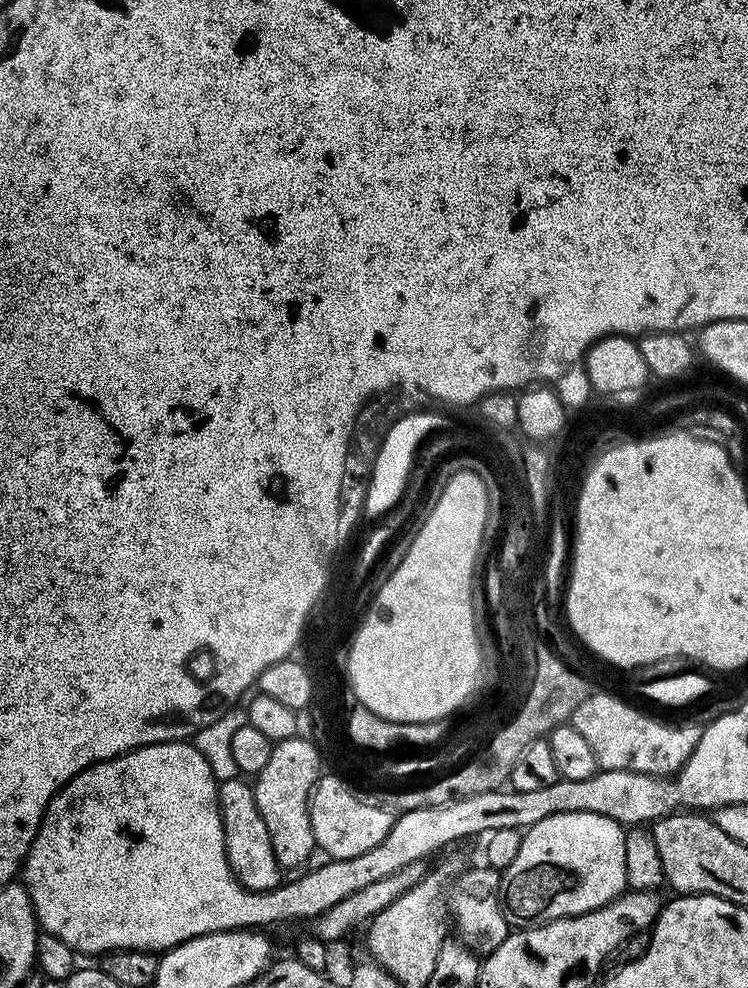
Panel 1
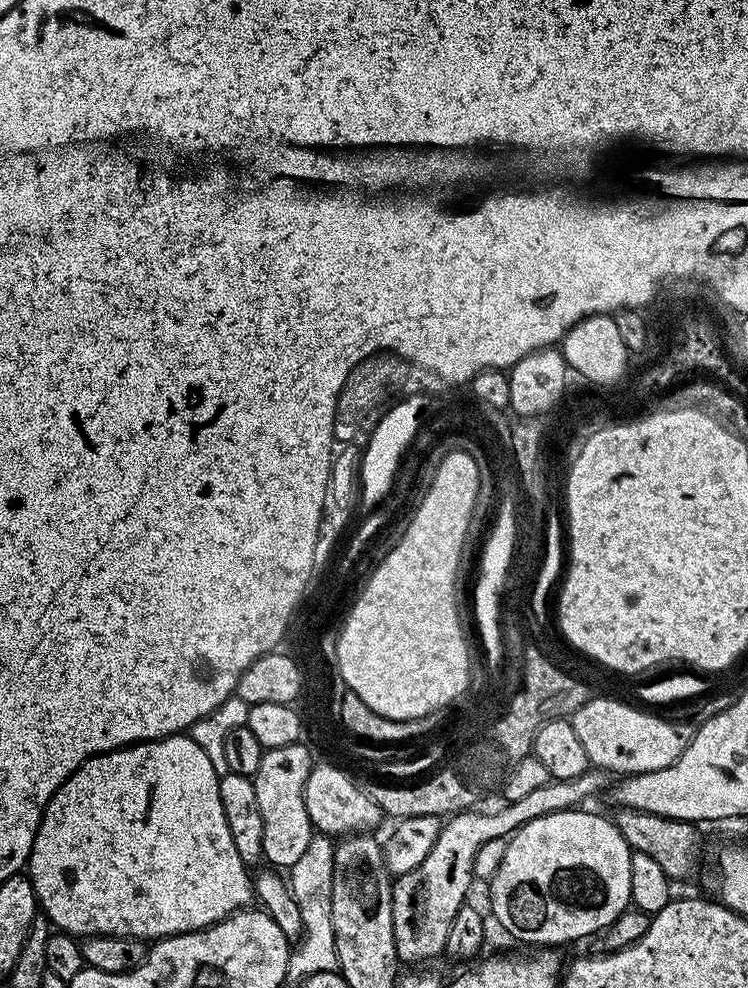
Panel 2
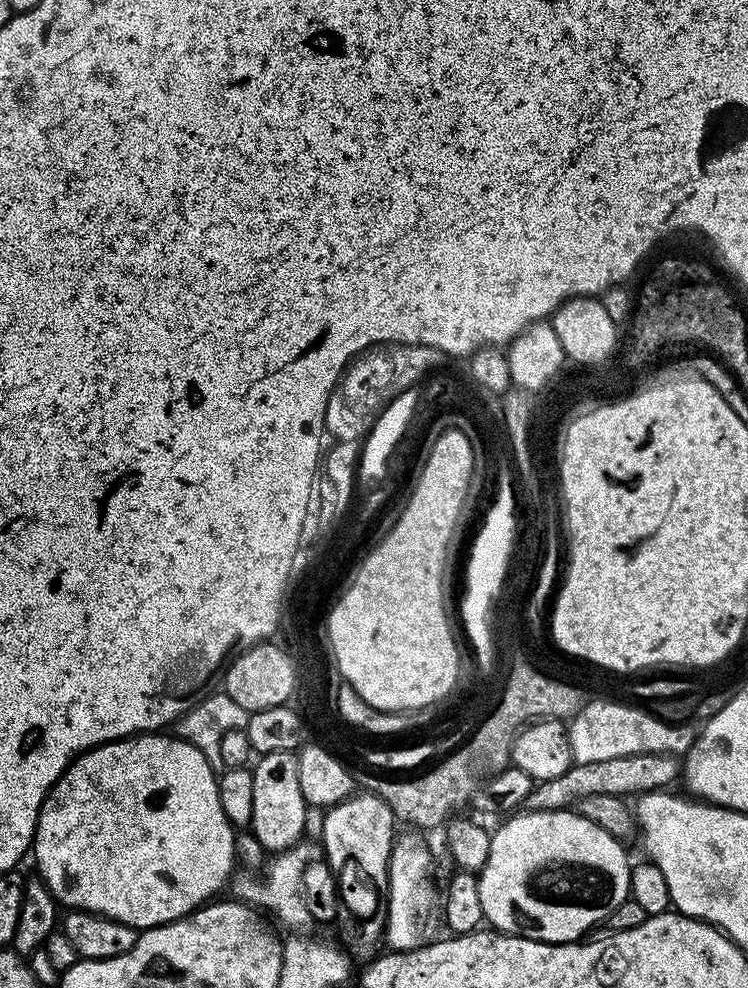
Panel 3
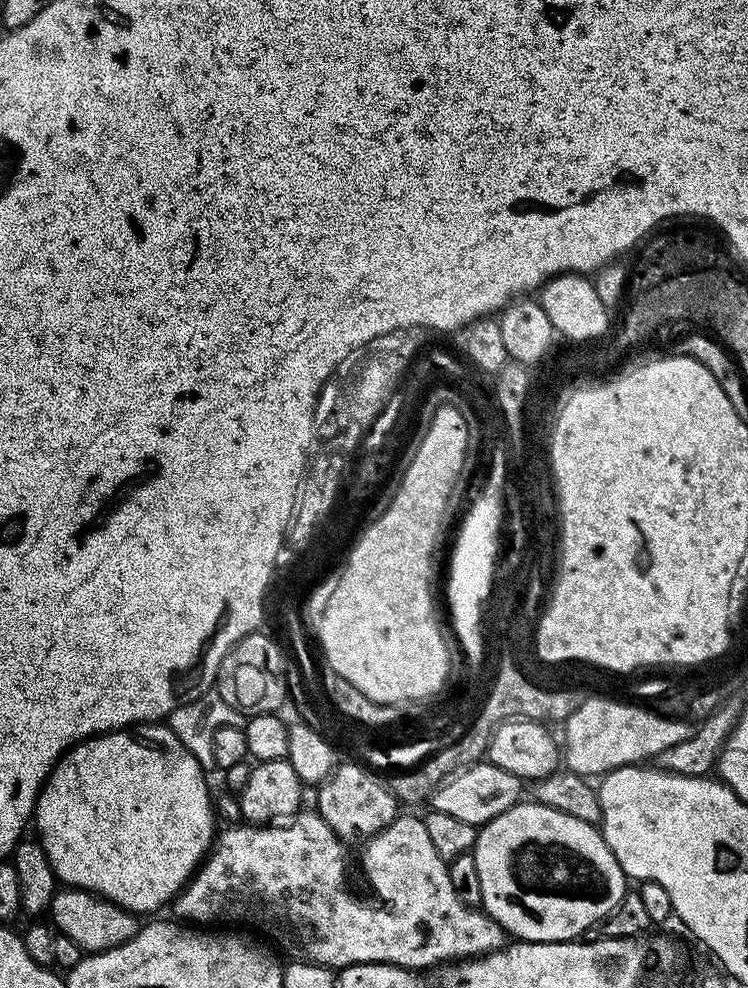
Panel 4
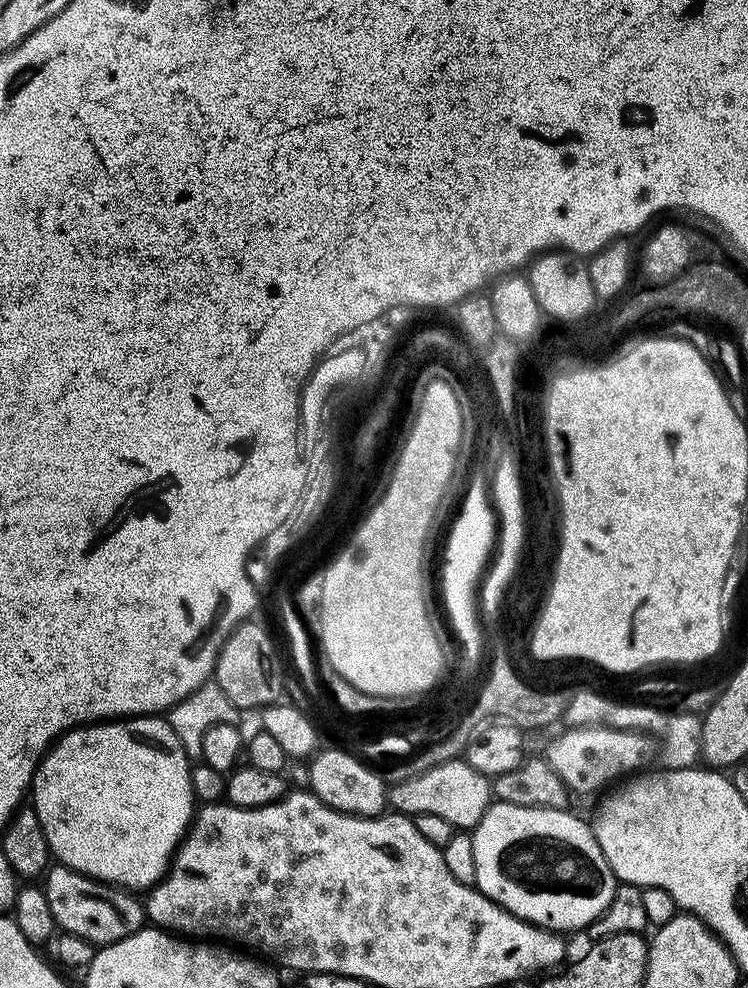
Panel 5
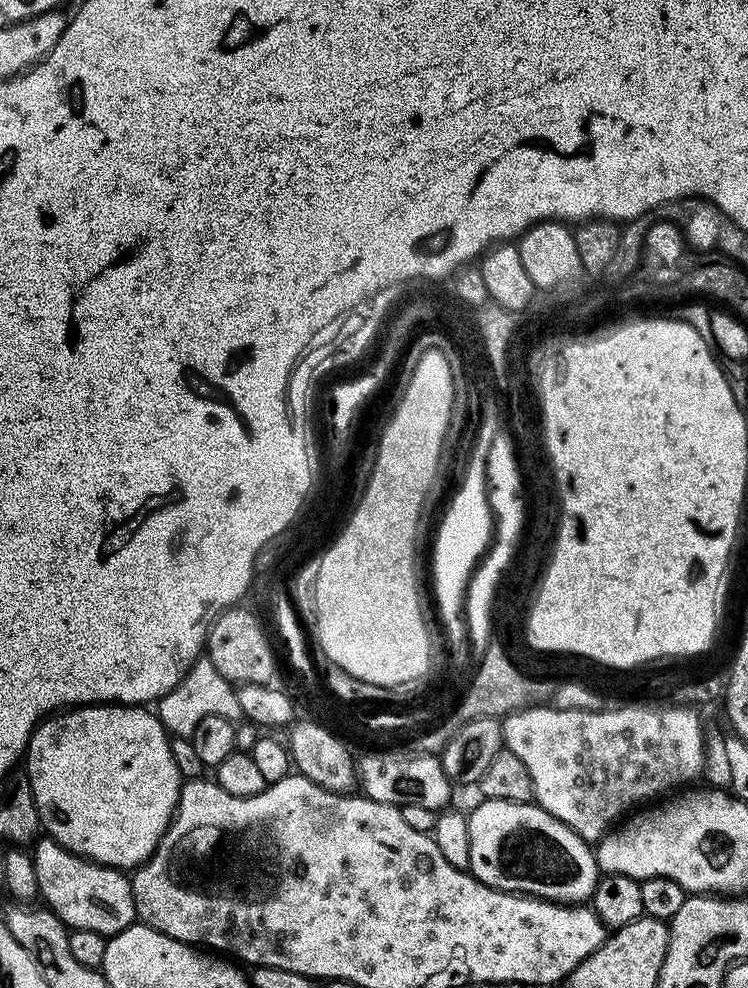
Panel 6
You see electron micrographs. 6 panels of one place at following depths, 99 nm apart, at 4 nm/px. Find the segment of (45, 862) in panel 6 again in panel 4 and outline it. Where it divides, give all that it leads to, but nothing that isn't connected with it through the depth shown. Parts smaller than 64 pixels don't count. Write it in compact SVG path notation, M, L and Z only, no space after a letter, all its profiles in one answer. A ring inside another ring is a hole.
M61 887L52 900L51 916L55 931L59 935L71 938L73 942L78 942L80 949L88 954L122 946L139 934L142 927L141 921L136 921L139 920L137 913L128 912L122 906L111 904L103 896L87 892L85 888Z

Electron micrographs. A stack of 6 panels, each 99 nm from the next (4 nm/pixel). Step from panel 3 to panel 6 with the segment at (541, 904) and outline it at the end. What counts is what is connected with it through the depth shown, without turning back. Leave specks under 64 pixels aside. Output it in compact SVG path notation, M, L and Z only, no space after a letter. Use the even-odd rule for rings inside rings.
M484 800L480 802L473 812L468 816L468 825L470 826L470 862L468 868L476 879L481 880L486 886L498 889L499 892L515 892L521 896L539 896L542 900L554 900L558 904L579 904L591 901L596 883L600 881L602 870L596 865L596 854L593 845L584 840L574 830L570 830L558 818L554 818L546 810L542 810L539 804L529 802L526 804L515 804L505 800Z

